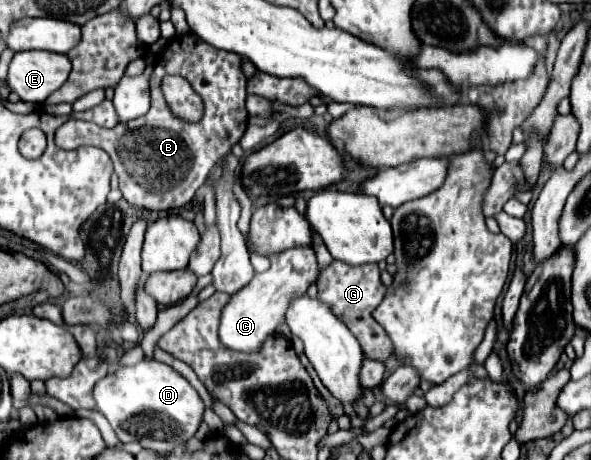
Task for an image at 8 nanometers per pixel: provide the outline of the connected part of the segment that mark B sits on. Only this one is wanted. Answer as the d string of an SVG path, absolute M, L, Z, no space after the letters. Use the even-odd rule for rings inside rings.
M193 33L173 37L167 49L155 59L151 73L151 109L147 115L127 123L117 123L111 129L103 129L85 121L67 121L57 129L55 143L61 149L77 149L83 145L105 149L119 177L123 199L129 205L145 207L149 211L179 209L193 199L195 191L205 183L211 169L221 161L223 155L231 151L231 147L247 129L247 77L241 71L239 59L241 57L237 53L217 51ZM165 75L185 77L201 95L205 103L205 115L199 123L177 119L169 105L165 105L161 93L161 79Z

